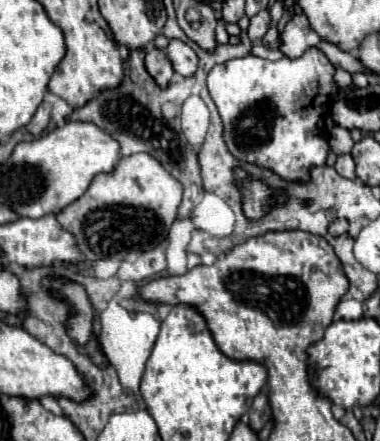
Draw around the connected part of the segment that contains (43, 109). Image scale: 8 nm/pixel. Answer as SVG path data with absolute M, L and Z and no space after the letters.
M43 102L41 106L39 106L39 110L35 112L35 116L33 116L33 120L25 126L27 128L27 132L31 132L33 136L39 136L39 134L43 134L43 130L49 126L49 104L47 102Z

